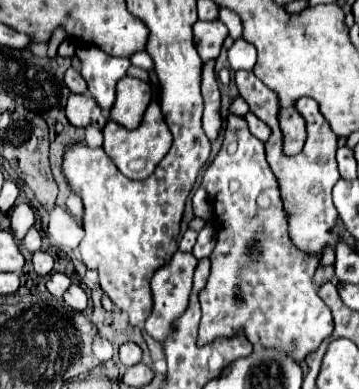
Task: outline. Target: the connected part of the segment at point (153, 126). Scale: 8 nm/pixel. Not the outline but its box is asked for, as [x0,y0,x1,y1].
[103,101,171,179]

